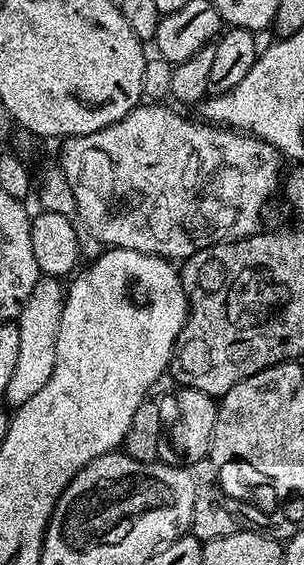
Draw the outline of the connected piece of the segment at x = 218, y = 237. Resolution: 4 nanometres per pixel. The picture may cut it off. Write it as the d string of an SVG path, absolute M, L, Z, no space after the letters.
M142 104L136 106L131 112L127 112L127 116L123 116L123 120L119 120L115 124L111 124L107 128L99 128L99 132L91 132L83 136L75 136L74 138L66 138L60 143L61 158L59 158L59 165L63 173L66 174L67 183L70 184L72 192L75 194L75 202L78 205L78 216L80 225L86 227L94 237L101 241L105 248L116 248L119 250L134 250L135 252L143 252L144 254L155 254L159 258L168 258L170 260L184 260L190 258L195 252L199 252L208 246L219 246L222 242L236 240L239 238L247 238L250 234L258 233L262 229L261 226L261 213L265 210L265 205L269 202L269 197L277 190L277 181L282 181L283 170L281 174L281 162L283 163L282 155L270 144L265 142L262 138L255 138L248 133L242 132L236 128L222 128L216 124L210 124L204 120L196 120L192 122L189 118L184 118L181 114L176 114L173 110L168 110L168 105L165 104Z

